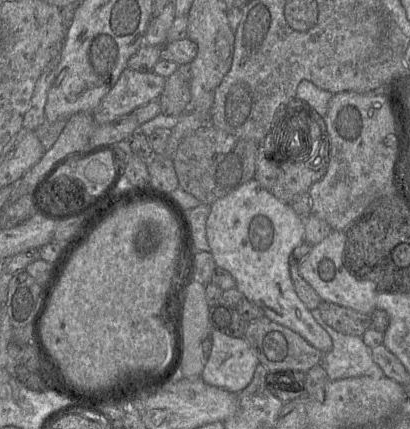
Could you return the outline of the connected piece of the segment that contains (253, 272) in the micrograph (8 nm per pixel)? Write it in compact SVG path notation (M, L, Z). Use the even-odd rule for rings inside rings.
M255 178L212 203L206 221L207 241L215 264L233 276L236 288L244 297L259 306L270 320L291 329L314 348L327 353L332 349L332 339L298 297L289 270L289 257L292 251L304 241L304 231L305 220L295 213L291 204L276 198Z

